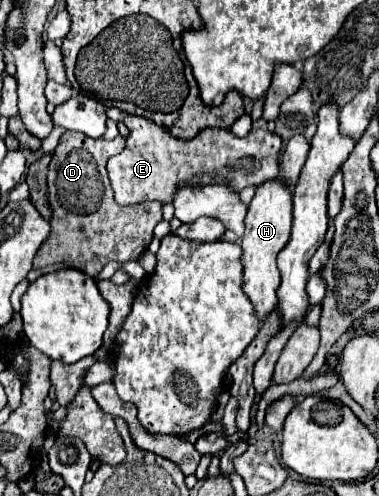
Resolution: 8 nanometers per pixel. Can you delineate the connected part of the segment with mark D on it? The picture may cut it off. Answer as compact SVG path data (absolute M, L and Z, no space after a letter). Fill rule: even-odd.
M67 130L59 146L53 152L47 176L47 196L53 208L51 234L35 254L33 268L45 268L53 262L65 262L83 270L89 276L97 276L109 262L139 260L153 240L153 228L163 220L161 202L141 202L133 206L121 206L113 198L113 188L107 176L107 160L125 148L125 138L119 134L113 140L89 138L81 132Z

